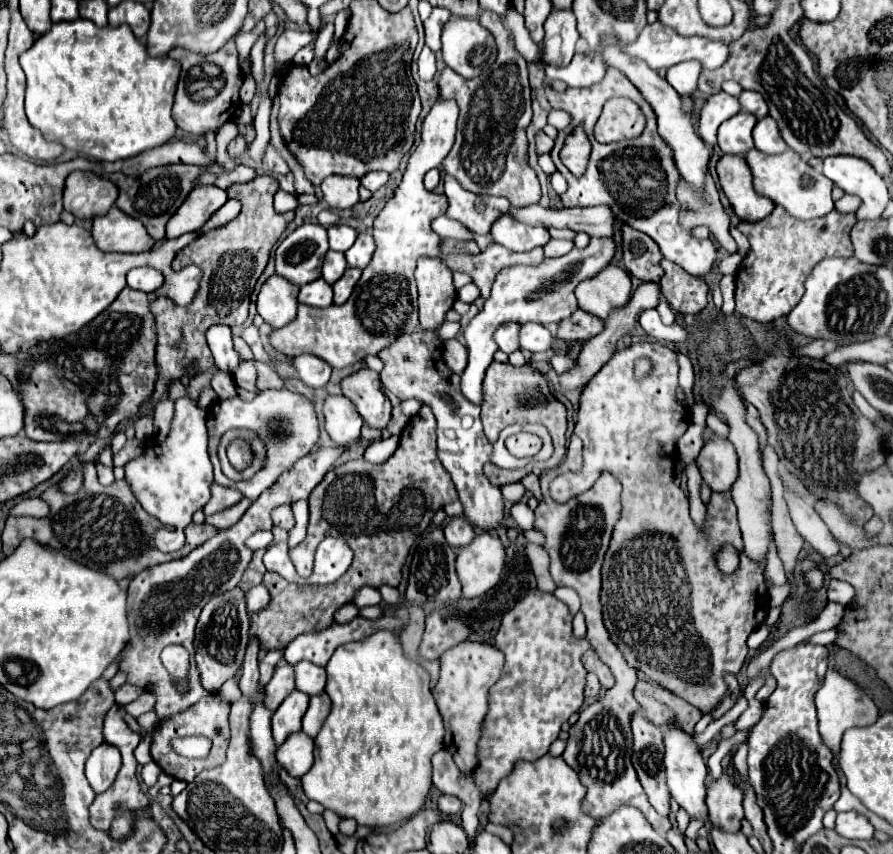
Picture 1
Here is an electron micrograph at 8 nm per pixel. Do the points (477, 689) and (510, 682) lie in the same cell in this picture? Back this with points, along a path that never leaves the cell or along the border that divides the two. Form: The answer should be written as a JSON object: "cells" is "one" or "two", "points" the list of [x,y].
{"cells":"two","points":[[486,716],[489,708],[490,690],[492,689],[492,686],[496,685],[496,682],[500,681],[500,678],[503,674],[505,662],[504,656]]}

